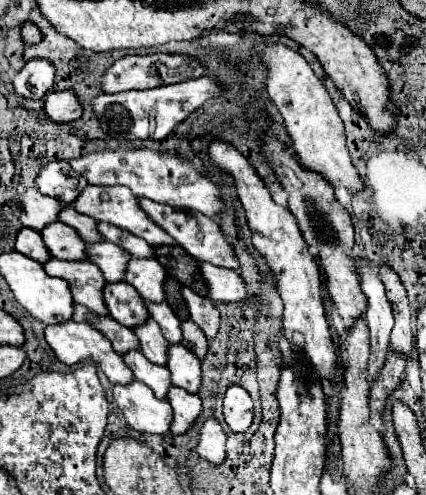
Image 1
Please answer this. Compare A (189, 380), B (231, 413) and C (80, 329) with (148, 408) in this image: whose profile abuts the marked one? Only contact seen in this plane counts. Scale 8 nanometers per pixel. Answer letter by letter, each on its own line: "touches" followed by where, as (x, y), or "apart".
A: apart
B: apart
C: touches (125, 384)

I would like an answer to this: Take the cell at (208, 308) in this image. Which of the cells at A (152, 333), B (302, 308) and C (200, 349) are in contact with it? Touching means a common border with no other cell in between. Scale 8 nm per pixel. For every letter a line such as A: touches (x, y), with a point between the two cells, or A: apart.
A: apart
B: apart
C: touches (199, 327)

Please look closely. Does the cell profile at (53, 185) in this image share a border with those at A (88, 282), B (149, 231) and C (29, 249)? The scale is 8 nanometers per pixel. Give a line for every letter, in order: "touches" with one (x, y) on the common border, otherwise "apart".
A: apart
B: touches (80, 193)
C: apart

